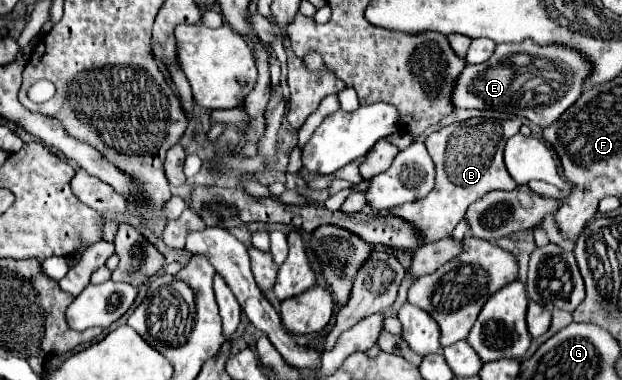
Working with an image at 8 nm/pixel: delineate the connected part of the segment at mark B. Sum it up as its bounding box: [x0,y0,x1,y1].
[390,119,522,243]

